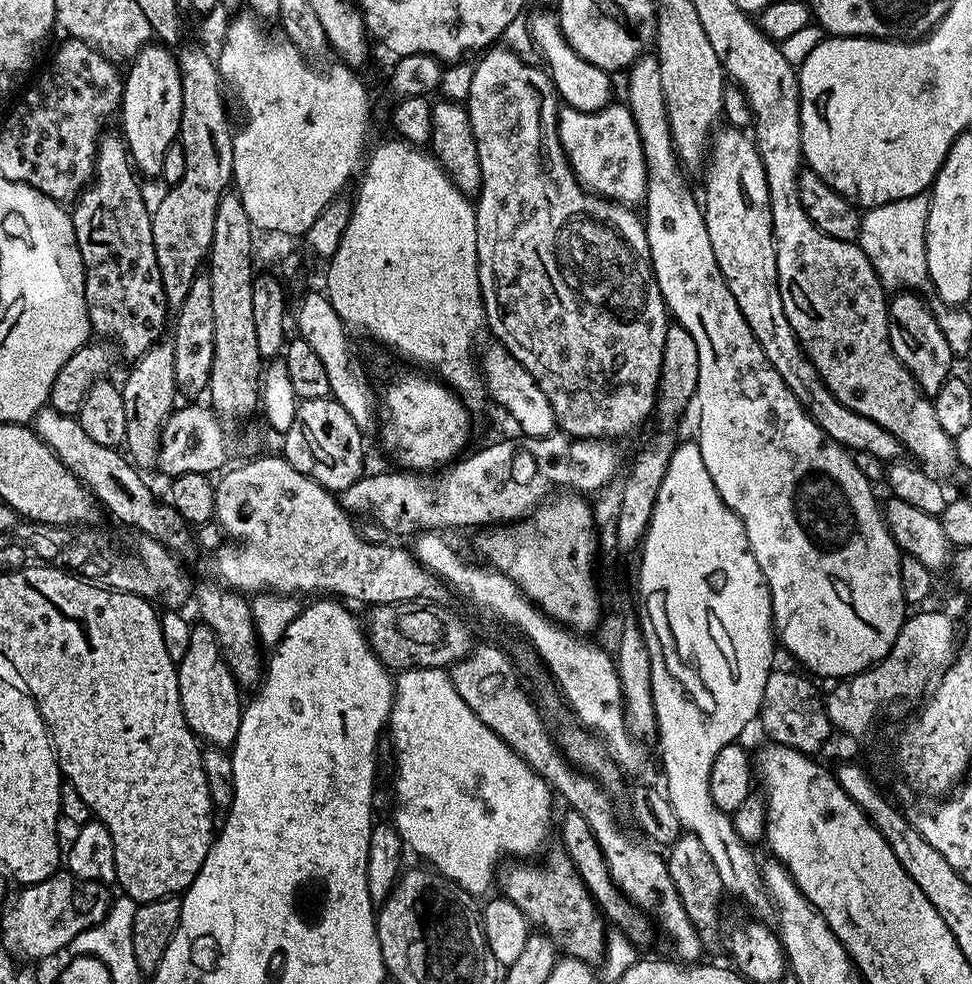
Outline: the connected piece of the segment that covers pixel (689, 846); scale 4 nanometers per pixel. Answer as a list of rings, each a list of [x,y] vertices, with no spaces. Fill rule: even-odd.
[[[684,832],[667,849],[666,859],[670,878],[674,878],[674,890],[678,890],[678,898],[682,898],[682,906],[686,906],[686,915],[690,918],[694,930],[698,930],[700,941],[708,950],[718,947],[719,944],[721,947],[720,903],[726,900],[726,893],[710,853],[702,847],[701,840],[693,832]]]

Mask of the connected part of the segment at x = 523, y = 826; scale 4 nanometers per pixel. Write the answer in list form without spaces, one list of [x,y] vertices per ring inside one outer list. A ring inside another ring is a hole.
[[[404,670],[399,673],[395,677],[394,680],[394,699],[392,702],[392,714],[390,717],[390,736],[392,732],[392,748],[396,751],[396,817],[394,817],[394,823],[396,829],[398,830],[398,834],[404,840],[404,847],[407,849],[409,853],[417,852],[420,856],[425,856],[426,859],[429,860],[427,863],[431,865],[433,869],[439,875],[443,876],[445,880],[453,880],[456,885],[458,885],[462,890],[466,890],[471,894],[474,898],[480,898],[480,895],[483,892],[488,892],[491,888],[494,888],[494,881],[498,876],[498,867],[496,868],[496,863],[499,862],[503,856],[512,856],[508,858],[532,858],[536,851],[539,850],[540,847],[543,846],[544,843],[548,840],[548,827],[553,827],[554,824],[554,816],[552,820],[552,800],[554,801],[554,793],[551,788],[548,787],[548,783],[546,783],[540,775],[533,770],[524,759],[517,754],[516,751],[511,748],[506,742],[502,742],[502,738],[498,734],[494,734],[494,730],[490,730],[490,726],[486,726],[482,722],[482,718],[478,718],[478,714],[474,714],[474,710],[470,710],[470,706],[466,706],[466,702],[462,702],[462,698],[458,698],[458,690],[454,690],[454,686],[452,685],[451,675],[447,671],[444,670]]]

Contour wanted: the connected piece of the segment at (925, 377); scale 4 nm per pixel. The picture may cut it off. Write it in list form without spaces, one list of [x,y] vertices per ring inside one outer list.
[[[904,290],[893,295],[888,301],[888,333],[890,334],[890,346],[910,370],[914,382],[925,392],[929,398],[935,398],[938,390],[942,390],[942,382],[953,375],[954,357],[950,350],[950,342],[946,342],[946,334],[942,334],[942,326],[938,326],[936,312],[928,309],[928,304],[923,300],[923,295],[912,290]]]

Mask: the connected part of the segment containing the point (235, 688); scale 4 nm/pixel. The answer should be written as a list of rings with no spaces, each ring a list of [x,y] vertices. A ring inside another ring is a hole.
[[[202,622],[192,624],[190,647],[186,658],[178,662],[178,694],[182,714],[193,734],[205,745],[231,749],[238,738],[238,726],[242,711],[242,689],[228,669],[228,663],[220,652],[220,643],[216,632]],[[205,740],[205,741],[204,741]]]

